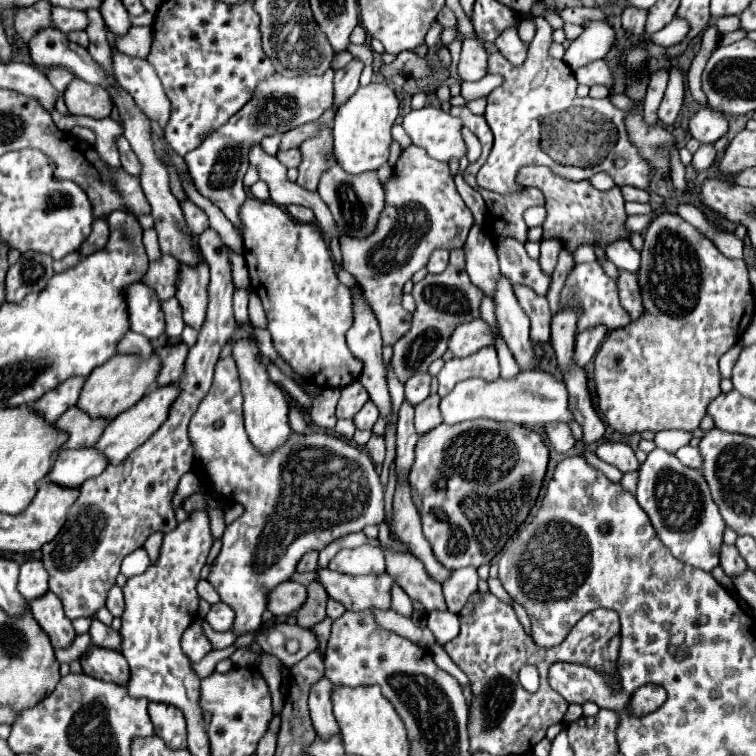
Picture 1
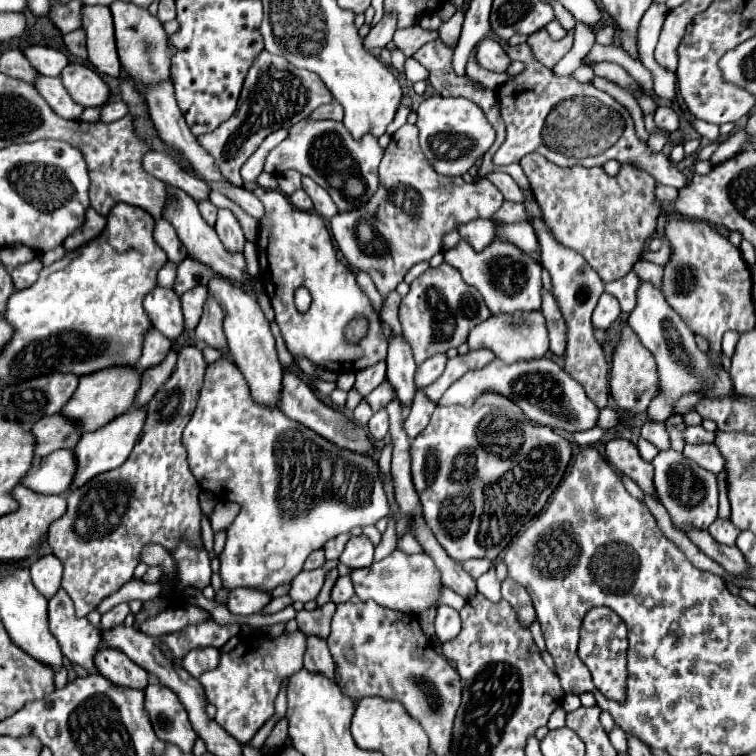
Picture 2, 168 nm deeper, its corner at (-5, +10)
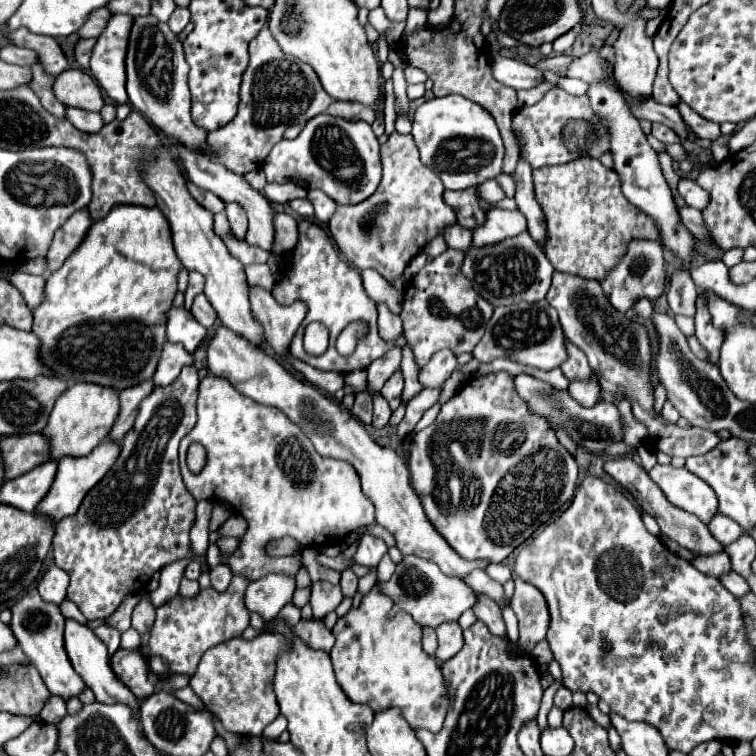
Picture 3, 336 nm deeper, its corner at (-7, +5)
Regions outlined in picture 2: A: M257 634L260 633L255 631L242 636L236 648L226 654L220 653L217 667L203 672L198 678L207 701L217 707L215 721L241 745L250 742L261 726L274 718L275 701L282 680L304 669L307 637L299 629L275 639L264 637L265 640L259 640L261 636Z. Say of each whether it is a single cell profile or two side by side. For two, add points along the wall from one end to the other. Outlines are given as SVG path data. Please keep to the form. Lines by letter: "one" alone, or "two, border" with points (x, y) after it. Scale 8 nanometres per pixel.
A: one

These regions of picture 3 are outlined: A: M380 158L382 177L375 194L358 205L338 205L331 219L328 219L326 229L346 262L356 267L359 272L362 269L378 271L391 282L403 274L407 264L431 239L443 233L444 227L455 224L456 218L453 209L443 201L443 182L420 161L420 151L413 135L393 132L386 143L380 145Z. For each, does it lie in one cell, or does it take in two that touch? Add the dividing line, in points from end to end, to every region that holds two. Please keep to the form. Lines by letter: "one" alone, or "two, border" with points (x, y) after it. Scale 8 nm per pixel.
A: one

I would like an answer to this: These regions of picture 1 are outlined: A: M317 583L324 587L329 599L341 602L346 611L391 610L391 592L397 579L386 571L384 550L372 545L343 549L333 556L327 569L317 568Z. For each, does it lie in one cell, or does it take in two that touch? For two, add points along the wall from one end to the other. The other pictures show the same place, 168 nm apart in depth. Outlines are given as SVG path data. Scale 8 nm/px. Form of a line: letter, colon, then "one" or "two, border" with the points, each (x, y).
A: two, border (327, 569), (350, 575), (385, 571)

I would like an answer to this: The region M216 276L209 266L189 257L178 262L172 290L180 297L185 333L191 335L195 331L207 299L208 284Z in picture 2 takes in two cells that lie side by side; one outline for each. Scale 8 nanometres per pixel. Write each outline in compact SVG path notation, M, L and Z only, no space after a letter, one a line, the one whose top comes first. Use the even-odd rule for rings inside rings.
M189 257L178 262L176 277L172 286L173 293L181 297L197 285L208 286L216 277L216 272L202 262L196 262Z
M197 285L180 297L184 318L184 331L191 335L195 331L202 315L205 299L208 295L208 286Z

